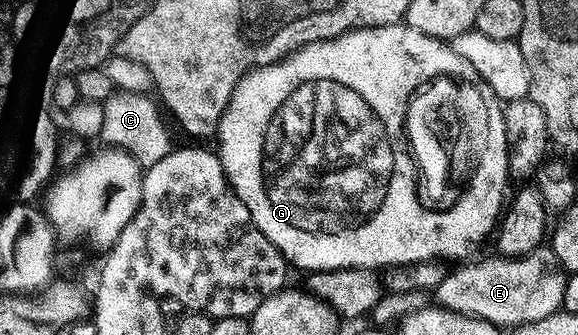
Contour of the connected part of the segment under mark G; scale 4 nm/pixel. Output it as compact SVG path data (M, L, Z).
M395 24L392 26L377 26L376 28L364 28L363 30L349 30L347 34L342 34L338 38L329 38L323 42L313 42L303 46L300 50L286 55L280 62L274 62L270 66L260 66L256 70L251 70L245 74L236 84L236 88L230 97L228 108L222 114L222 119L216 131L218 146L216 153L222 162L222 167L226 173L226 178L230 182L231 188L244 200L244 208L252 216L256 228L276 244L276 248L286 258L291 267L299 266L303 272L313 272L321 270L336 269L370 269L389 268L391 266L403 266L404 264L414 264L415 262L431 262L433 260L451 260L462 255L473 242L484 237L486 233L493 231L499 225L500 215L504 206L498 201L502 198L506 186L500 179L494 178L489 182L489 175L495 168L505 167L506 152L500 149L492 159L492 163L487 163L483 167L483 174L476 177L474 186L470 192L454 207L450 214L441 214L440 211L426 211L420 206L418 199L419 179L416 177L416 163L411 155L410 147L406 140L406 109L408 100L412 92L420 84L432 77L440 77L444 72L470 72L472 64L464 60L454 51L453 45L449 41L432 36L424 36L424 32L416 32L416 28L405 24Z

